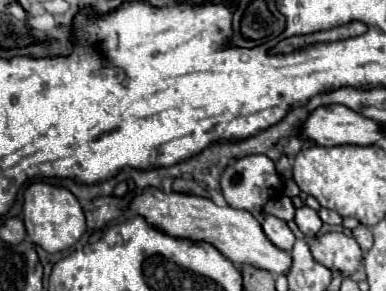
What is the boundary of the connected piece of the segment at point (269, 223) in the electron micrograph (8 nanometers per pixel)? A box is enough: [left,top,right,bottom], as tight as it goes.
[262,215,296,251]

